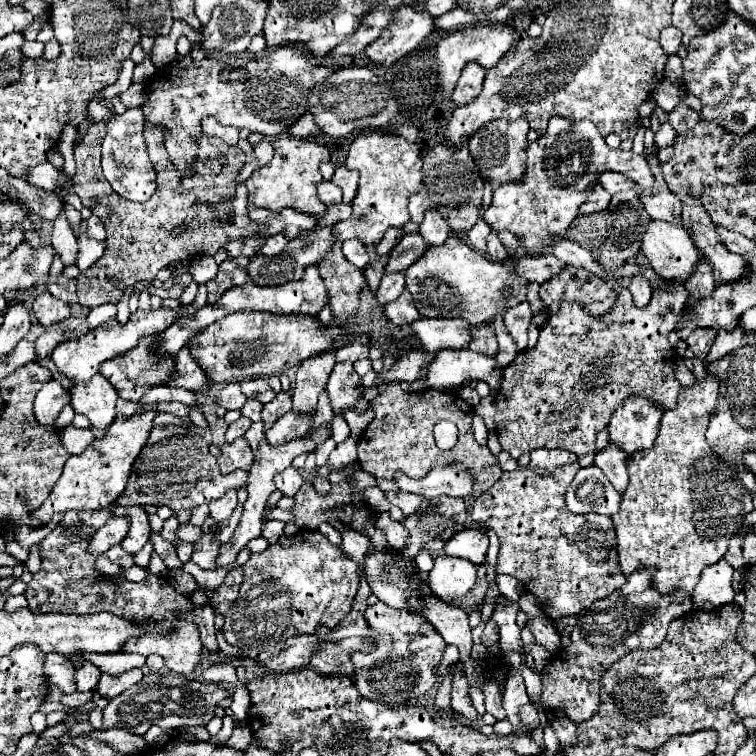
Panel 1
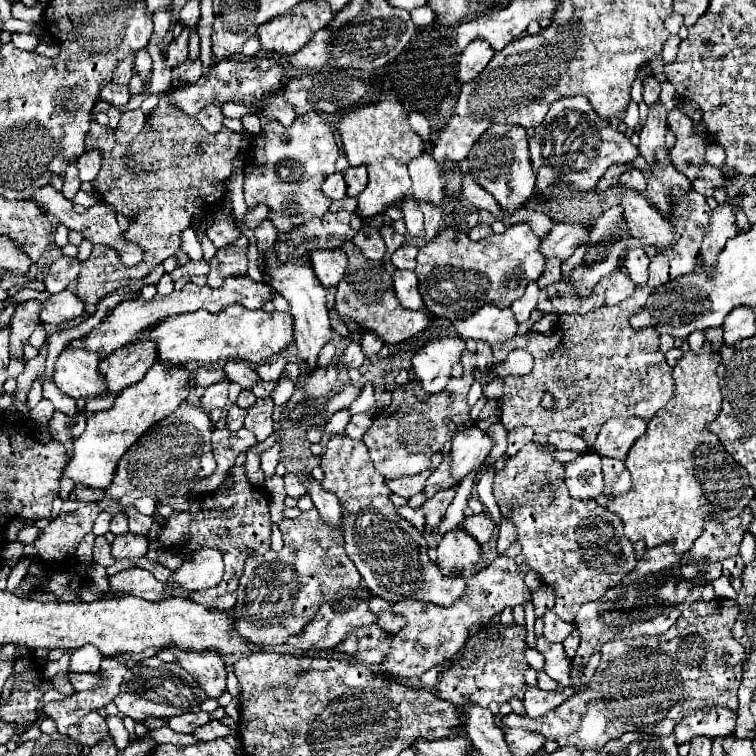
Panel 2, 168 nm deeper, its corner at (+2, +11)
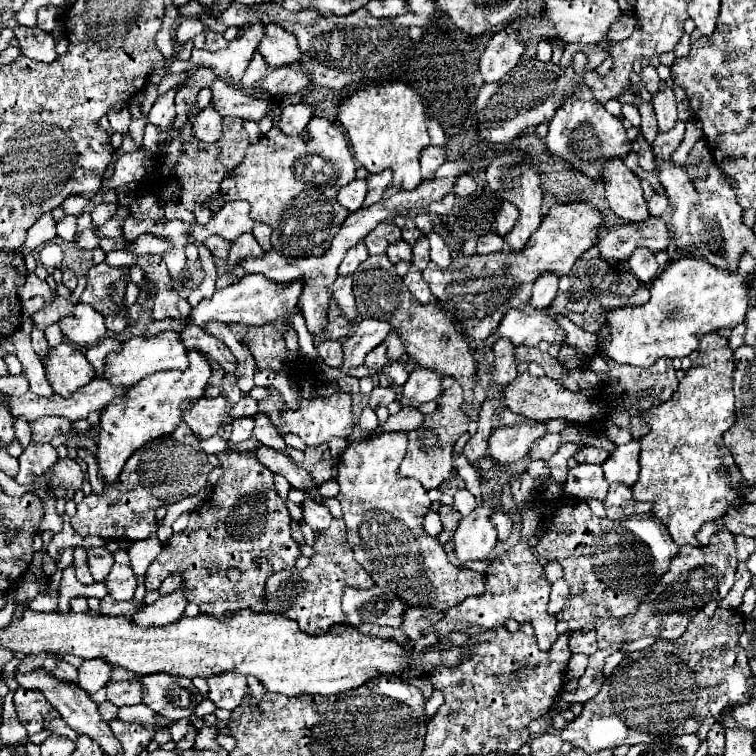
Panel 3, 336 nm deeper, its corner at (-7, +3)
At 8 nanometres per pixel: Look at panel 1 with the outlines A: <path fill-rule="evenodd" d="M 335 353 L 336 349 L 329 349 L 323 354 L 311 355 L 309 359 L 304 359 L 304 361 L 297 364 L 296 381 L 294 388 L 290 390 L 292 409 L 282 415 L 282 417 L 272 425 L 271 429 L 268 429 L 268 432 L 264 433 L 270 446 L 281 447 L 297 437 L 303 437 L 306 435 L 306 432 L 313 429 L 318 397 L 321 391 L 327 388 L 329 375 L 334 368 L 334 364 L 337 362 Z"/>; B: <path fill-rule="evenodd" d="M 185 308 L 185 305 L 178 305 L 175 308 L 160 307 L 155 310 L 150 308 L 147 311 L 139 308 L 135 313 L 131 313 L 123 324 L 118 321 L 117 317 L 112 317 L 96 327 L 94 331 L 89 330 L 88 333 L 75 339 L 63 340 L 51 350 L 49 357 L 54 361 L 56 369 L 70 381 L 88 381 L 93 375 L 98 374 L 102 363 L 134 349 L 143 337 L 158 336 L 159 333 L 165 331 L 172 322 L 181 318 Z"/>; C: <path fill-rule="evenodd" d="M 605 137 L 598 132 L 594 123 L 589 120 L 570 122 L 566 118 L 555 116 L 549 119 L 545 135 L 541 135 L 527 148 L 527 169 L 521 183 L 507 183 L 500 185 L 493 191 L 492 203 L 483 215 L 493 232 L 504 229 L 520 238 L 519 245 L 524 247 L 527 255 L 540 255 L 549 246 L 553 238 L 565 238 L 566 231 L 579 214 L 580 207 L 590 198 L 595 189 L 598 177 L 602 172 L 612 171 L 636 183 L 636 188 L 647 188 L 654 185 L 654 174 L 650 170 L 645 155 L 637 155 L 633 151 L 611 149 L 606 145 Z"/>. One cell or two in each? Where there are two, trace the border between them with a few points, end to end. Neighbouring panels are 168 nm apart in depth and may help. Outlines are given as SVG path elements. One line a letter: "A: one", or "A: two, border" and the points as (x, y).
A: two, border (292, 410), (298, 410), (301, 413), (310, 413), (314, 409), (316, 410)
B: one
C: one

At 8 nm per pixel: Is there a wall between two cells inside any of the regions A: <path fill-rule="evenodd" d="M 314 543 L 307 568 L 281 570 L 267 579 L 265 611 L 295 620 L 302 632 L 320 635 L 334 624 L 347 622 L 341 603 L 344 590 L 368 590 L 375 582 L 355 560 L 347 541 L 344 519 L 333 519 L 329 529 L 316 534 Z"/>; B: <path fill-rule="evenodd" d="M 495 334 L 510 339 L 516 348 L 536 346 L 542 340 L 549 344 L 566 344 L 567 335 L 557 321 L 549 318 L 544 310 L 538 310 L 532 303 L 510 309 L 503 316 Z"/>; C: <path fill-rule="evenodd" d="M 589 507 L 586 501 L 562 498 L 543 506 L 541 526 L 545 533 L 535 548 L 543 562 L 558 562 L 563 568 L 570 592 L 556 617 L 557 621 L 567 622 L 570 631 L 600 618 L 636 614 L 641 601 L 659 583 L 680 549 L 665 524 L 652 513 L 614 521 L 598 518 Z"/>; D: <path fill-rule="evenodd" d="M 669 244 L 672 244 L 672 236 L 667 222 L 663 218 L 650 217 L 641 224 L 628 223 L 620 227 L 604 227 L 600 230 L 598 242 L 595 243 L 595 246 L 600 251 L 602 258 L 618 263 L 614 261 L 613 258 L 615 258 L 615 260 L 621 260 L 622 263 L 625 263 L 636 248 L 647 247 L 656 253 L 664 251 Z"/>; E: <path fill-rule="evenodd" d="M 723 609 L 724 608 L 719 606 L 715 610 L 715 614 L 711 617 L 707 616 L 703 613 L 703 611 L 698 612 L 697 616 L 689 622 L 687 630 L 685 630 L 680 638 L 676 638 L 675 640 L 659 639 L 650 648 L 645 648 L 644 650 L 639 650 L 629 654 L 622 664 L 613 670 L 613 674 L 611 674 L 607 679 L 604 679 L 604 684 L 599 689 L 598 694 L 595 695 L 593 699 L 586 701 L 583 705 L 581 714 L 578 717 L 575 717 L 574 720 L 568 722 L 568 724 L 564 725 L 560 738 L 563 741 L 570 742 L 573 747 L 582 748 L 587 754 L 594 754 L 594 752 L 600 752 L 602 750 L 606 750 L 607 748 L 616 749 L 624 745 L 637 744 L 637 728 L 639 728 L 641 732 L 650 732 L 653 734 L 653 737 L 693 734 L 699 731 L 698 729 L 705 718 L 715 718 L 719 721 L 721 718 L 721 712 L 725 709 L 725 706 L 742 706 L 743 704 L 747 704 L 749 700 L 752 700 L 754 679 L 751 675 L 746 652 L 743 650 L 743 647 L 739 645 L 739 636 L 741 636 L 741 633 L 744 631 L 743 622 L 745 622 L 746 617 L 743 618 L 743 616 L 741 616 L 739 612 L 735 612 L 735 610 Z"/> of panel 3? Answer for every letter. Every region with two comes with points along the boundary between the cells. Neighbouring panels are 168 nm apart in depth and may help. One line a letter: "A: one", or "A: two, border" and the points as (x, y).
A: one
B: one
C: one
D: one
E: one

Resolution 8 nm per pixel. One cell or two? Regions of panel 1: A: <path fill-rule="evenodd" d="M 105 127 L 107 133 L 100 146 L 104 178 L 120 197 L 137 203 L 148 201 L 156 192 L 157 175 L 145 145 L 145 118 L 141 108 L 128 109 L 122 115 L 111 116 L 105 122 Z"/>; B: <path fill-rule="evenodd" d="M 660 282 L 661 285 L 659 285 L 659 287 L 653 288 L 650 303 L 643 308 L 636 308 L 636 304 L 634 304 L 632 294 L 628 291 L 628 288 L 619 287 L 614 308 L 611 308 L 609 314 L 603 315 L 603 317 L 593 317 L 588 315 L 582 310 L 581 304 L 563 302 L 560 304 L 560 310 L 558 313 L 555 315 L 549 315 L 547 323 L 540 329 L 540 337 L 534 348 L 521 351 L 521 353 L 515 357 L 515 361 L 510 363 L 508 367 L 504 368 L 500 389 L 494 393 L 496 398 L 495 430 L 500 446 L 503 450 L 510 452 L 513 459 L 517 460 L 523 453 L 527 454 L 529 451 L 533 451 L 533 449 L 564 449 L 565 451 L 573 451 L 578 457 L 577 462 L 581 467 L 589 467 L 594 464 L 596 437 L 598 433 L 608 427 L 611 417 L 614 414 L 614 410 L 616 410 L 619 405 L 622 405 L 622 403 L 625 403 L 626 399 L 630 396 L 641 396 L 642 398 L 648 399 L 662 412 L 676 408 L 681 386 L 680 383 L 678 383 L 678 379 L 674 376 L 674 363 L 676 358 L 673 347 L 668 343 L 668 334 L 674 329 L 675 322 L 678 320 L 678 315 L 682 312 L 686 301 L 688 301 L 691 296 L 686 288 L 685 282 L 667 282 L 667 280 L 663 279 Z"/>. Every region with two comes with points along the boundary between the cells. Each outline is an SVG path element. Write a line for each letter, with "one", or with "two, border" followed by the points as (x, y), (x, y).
A: one
B: one

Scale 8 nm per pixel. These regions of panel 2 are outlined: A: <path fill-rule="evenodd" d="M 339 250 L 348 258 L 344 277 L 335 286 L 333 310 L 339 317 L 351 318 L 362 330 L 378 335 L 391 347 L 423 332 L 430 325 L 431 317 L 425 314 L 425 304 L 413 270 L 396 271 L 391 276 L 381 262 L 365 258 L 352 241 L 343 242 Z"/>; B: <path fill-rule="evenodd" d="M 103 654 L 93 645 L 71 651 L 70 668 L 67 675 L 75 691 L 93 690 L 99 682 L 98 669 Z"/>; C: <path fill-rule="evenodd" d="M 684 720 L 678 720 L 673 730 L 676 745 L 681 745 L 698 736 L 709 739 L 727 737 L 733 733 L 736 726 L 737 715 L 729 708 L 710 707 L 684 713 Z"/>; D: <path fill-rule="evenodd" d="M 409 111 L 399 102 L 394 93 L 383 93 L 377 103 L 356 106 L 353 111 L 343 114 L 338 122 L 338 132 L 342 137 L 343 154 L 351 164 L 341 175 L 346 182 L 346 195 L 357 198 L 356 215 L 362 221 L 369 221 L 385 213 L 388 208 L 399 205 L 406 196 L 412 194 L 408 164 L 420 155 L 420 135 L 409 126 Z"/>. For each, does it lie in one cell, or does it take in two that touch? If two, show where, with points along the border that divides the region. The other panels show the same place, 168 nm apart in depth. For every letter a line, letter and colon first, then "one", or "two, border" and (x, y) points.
A: two, border (391, 276), (392, 291), (399, 303), (408, 309), (424, 310)
B: two, border (69, 671), (83, 672), (96, 673)
C: one
D: two, border (351, 165), (362, 164), (367, 174), (365, 186), (357, 197)

